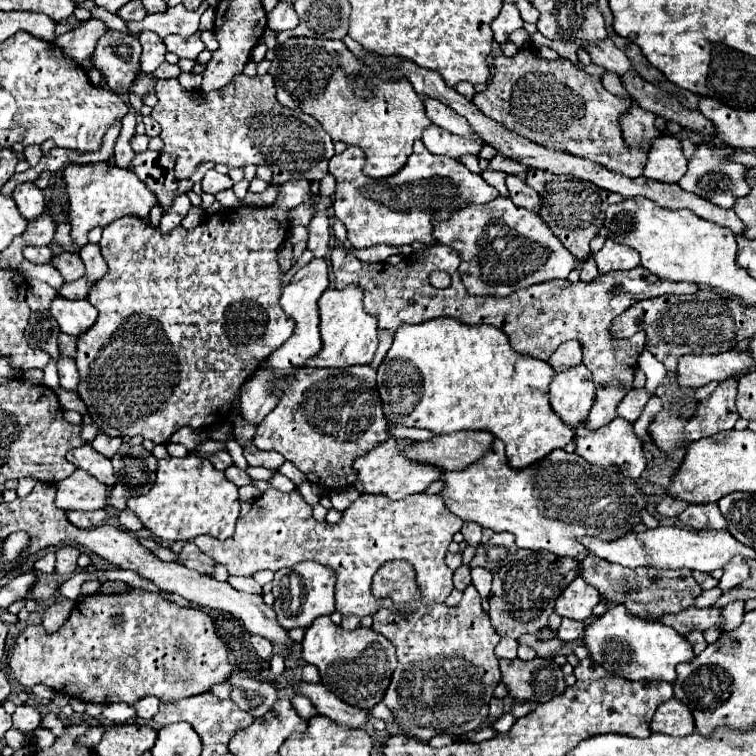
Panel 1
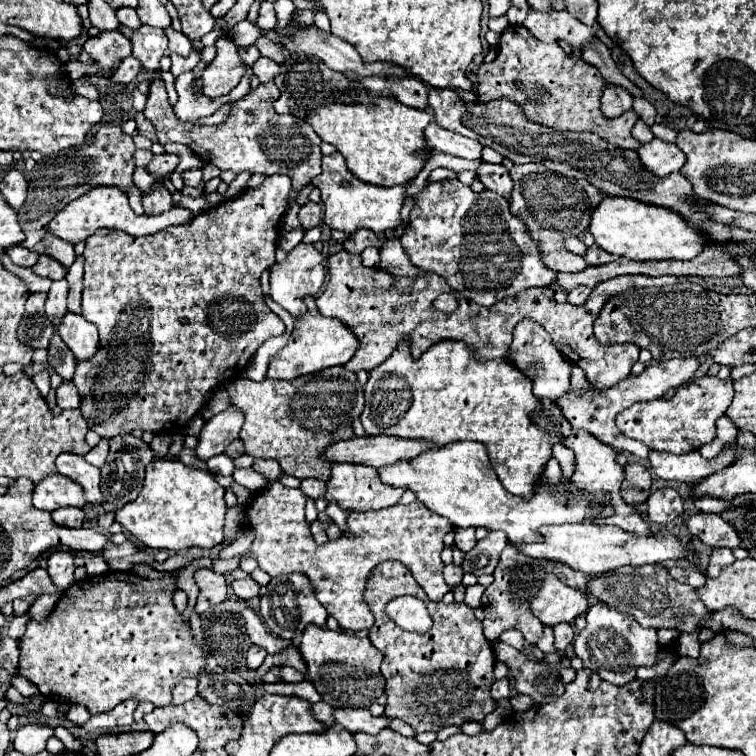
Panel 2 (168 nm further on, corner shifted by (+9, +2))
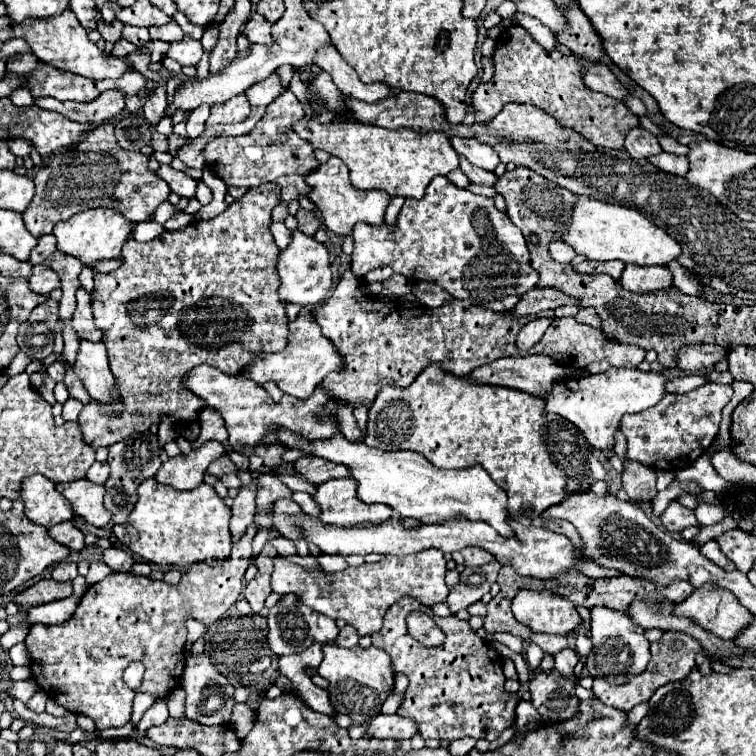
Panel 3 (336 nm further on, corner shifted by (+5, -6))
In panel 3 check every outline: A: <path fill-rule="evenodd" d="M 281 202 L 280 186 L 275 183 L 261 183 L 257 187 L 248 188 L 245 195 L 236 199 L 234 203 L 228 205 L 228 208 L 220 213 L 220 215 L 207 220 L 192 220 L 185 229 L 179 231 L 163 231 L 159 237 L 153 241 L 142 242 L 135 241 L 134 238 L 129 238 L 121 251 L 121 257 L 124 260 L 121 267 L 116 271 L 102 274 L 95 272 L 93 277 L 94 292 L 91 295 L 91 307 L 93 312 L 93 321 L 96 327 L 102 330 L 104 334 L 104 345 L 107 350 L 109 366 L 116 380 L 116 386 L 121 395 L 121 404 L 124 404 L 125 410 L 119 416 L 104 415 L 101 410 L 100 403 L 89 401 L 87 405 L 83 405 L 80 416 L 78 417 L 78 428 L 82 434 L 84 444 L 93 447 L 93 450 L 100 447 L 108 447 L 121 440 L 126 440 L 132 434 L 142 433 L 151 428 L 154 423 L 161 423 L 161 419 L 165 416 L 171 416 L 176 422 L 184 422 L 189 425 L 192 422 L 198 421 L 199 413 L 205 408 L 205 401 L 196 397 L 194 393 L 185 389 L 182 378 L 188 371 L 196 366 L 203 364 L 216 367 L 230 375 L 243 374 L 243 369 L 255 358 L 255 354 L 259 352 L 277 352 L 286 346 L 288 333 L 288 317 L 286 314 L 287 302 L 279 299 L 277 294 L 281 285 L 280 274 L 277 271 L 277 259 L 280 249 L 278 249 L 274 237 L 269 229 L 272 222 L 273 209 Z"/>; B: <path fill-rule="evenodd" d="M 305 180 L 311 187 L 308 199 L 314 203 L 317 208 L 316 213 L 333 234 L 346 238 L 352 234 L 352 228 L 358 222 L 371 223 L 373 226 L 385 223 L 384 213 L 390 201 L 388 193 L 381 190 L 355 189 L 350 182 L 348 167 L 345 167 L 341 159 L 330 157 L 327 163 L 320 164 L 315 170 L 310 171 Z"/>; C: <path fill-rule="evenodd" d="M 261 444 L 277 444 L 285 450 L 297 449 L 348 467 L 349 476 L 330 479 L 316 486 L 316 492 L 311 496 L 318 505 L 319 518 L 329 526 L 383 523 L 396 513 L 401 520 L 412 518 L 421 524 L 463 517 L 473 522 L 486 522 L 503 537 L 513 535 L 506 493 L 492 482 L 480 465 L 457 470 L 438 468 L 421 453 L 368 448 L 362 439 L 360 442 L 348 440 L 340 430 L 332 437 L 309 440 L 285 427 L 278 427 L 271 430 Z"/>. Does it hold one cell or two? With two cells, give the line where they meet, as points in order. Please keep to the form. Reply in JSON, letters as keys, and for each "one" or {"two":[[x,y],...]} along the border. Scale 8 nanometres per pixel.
{"A":"one","B":"one","C":{"two":[[348,476],[355,482],[355,494],[361,502],[387,504],[396,512]]}}

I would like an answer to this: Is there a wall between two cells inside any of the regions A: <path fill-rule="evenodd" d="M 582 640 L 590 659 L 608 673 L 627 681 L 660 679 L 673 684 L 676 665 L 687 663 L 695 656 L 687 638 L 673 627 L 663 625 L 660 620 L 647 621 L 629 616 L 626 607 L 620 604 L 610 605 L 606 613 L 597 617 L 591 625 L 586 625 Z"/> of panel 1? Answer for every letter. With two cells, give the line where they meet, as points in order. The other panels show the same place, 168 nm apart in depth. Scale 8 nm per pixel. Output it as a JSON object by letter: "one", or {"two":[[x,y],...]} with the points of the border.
{"A":"one"}

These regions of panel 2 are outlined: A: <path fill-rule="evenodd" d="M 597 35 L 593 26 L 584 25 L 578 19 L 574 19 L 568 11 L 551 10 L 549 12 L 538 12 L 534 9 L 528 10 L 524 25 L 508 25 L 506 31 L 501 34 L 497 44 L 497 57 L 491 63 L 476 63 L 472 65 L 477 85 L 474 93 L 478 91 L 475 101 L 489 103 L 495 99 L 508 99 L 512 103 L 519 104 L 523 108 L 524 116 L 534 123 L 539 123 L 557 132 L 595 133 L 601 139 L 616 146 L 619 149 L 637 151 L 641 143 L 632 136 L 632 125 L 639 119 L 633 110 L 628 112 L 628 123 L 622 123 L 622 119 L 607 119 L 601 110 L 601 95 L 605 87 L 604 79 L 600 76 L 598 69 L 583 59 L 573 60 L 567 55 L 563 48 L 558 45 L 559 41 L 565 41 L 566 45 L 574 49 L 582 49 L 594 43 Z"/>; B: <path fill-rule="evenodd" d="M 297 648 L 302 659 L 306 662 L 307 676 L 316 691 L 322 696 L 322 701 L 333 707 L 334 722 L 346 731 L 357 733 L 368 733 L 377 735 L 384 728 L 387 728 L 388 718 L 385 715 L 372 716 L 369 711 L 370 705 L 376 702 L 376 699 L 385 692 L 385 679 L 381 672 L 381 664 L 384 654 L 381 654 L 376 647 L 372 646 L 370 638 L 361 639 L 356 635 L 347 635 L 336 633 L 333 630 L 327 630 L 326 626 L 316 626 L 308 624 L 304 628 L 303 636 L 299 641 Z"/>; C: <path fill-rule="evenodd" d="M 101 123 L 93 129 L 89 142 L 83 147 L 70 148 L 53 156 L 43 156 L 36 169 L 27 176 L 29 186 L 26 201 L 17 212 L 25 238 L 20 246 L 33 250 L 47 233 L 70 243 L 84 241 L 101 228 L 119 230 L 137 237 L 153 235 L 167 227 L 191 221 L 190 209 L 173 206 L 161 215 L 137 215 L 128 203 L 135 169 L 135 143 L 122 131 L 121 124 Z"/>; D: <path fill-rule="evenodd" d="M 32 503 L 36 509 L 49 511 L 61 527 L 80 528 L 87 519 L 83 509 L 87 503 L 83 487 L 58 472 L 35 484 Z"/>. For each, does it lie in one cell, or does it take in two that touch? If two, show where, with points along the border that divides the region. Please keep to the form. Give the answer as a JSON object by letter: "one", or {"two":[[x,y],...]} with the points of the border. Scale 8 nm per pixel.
{"A":{"two":[[523,25],[539,40],[557,43]]},"B":{"two":[[333,708],[349,706],[368,709]]},"C":{"two":[[127,194],[115,185],[92,186],[70,200],[49,221],[49,231]]},"D":{"two":[[82,508],[66,505],[61,506],[51,514]]}}

